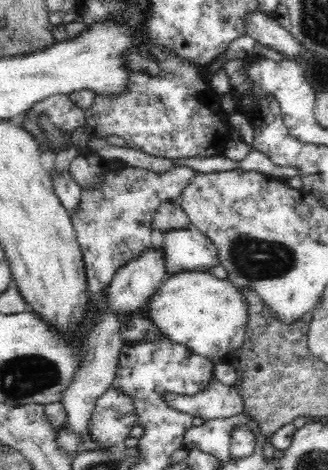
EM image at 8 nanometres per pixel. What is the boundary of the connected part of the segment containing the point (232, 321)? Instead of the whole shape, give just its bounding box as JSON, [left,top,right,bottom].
[146,271,249,366]

